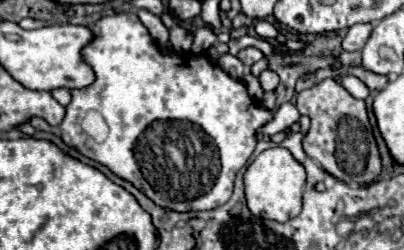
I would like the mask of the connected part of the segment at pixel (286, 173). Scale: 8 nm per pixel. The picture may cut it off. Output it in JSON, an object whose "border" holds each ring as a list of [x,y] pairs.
{"border":[[[274,146],[264,150],[256,160],[248,166],[244,174],[246,186],[246,202],[254,216],[264,216],[276,222],[286,222],[300,214],[302,210],[302,186],[306,182],[304,166],[292,156],[288,148]]]}

